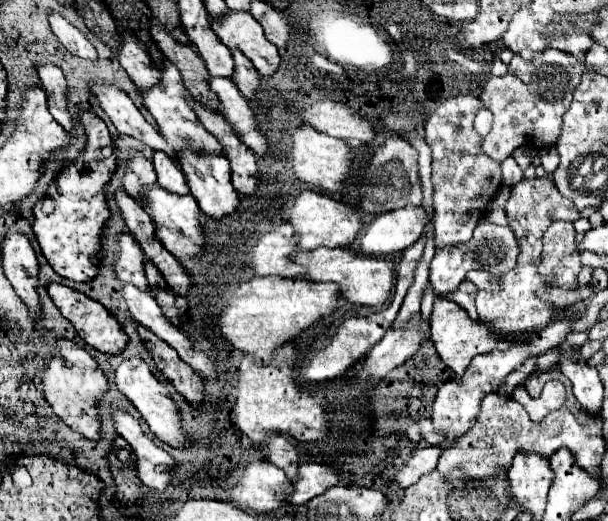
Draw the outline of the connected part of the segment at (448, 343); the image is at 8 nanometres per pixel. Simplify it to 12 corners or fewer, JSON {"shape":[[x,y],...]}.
{"shape":[[435,297],[431,341],[457,375],[475,355],[527,337],[497,337],[457,303]]}

